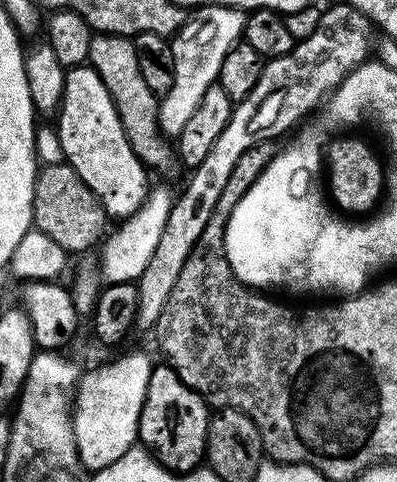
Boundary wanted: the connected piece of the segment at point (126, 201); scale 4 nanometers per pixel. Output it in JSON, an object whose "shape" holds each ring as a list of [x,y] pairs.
{"shape":[[[90,65],[71,67],[65,72],[58,117],[58,143],[65,162],[76,169],[88,189],[102,203],[111,220],[123,221],[135,214],[147,199],[147,168],[143,166],[125,135],[112,96],[104,81]]]}

